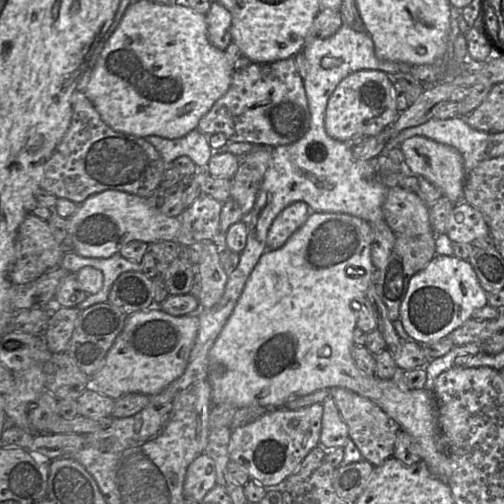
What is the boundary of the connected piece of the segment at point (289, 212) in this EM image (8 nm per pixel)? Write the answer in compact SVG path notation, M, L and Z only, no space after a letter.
M296 201L276 216L267 236L268 250L276 250L286 243L307 220L309 208L304 201Z

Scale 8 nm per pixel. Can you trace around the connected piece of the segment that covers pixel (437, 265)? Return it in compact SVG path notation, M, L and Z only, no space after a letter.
M435 255L430 263L410 280L401 303L399 319L418 344L434 343L450 335L471 319L472 314L488 305L487 293L468 261L456 256Z

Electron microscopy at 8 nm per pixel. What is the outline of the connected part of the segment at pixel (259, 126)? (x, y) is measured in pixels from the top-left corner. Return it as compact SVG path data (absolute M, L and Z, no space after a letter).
M294 57L273 63L252 63L234 71L227 92L200 119L197 130L207 136L223 133L229 141L276 148L301 139L310 126L310 111Z

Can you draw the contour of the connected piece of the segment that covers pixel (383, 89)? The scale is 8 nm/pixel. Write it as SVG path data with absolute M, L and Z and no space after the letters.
M359 70L345 77L330 96L326 108L325 130L338 141L349 142L356 135L379 134L398 117L392 77L380 70Z

